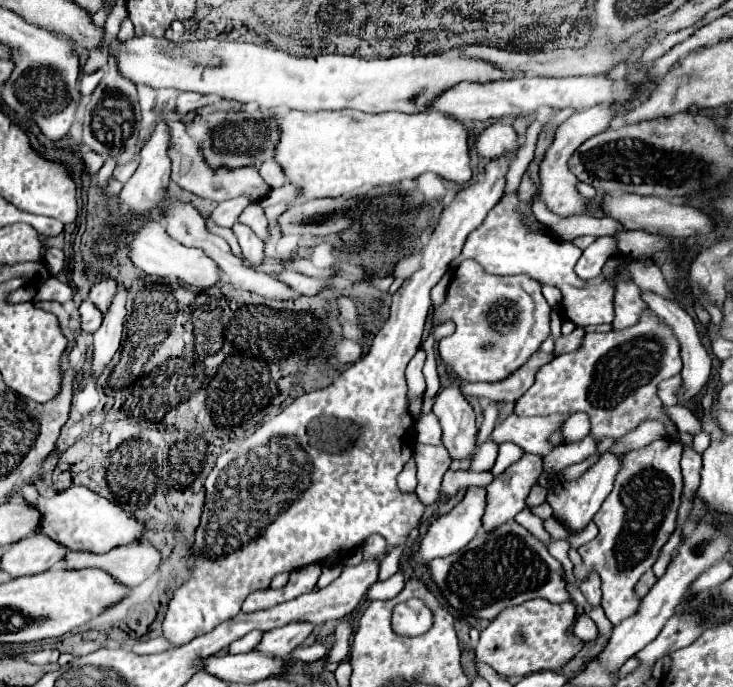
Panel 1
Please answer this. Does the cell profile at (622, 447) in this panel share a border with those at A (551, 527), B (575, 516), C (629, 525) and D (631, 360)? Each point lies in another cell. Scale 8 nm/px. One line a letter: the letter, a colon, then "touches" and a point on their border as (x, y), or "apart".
A: apart
B: touches (616, 453)
C: touches (647, 444)
D: touches (645, 420)

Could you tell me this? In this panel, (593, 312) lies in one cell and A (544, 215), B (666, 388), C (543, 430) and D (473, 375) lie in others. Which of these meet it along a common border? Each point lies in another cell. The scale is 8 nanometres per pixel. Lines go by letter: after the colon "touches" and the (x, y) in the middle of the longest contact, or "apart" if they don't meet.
A: touches (533, 212)
B: apart
C: apart
D: touches (498, 275)

